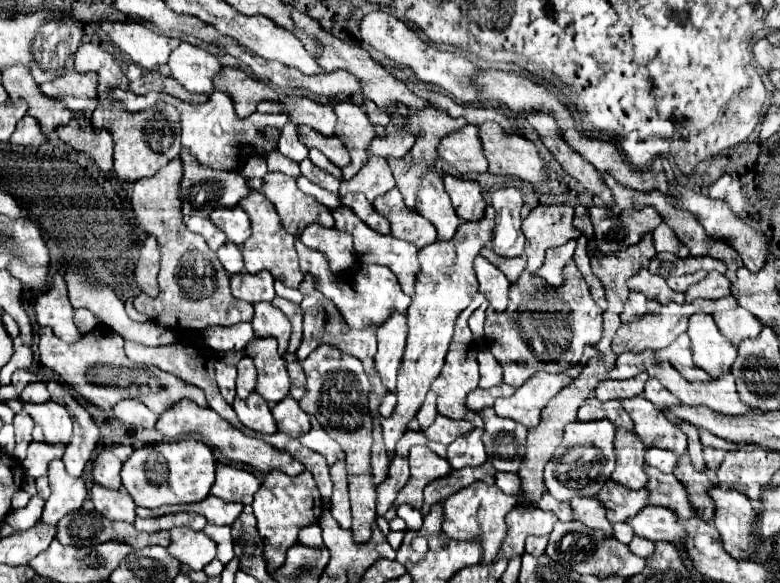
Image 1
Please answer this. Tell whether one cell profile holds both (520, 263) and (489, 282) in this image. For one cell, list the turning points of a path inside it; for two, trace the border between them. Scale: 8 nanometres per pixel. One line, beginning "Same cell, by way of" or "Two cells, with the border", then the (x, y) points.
Two cells, with the border (479, 255), (483, 256), (486, 260), (488, 260), (488, 262), (491, 262), (494, 266), (496, 266), (496, 268), (499, 268), (513, 285)

